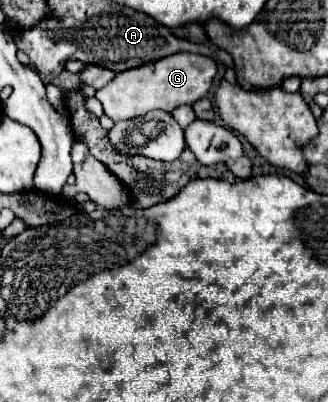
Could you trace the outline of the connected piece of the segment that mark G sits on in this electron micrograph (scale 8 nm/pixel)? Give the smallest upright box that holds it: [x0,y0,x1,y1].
[97,52,217,120]

